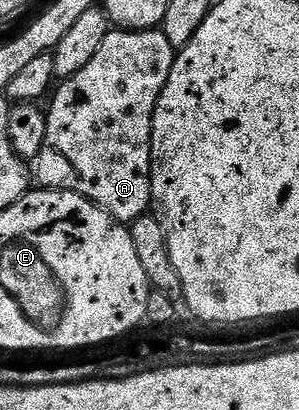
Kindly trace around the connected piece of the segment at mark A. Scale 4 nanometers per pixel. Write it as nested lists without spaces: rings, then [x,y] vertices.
[[[161,28],[110,29],[96,56],[76,76],[59,81],[49,99],[50,110],[45,111],[48,132],[44,132],[44,148],[40,148],[36,159],[37,185],[48,190],[76,192],[123,224],[144,216],[151,209],[152,120],[175,57],[176,47],[168,44],[168,36],[164,36]]]

